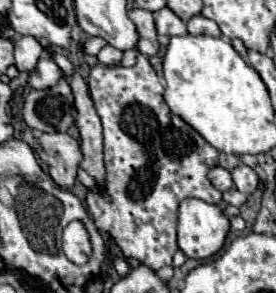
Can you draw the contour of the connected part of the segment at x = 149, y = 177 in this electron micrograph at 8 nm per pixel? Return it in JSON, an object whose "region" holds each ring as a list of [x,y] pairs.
{"region":[[[137,55],[133,67],[123,65],[97,65],[89,75],[89,93],[95,103],[97,115],[103,123],[103,161],[105,161],[105,185],[87,191],[89,213],[95,219],[99,231],[109,233],[119,245],[123,257],[137,259],[143,265],[159,271],[173,263],[177,247],[177,207],[187,197],[197,197],[207,203],[219,203],[221,191],[211,185],[207,171],[217,165],[219,151],[211,147],[191,125],[173,115],[163,99],[163,85],[145,55]]]}

